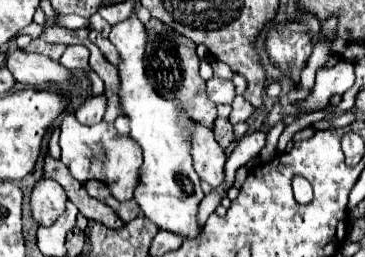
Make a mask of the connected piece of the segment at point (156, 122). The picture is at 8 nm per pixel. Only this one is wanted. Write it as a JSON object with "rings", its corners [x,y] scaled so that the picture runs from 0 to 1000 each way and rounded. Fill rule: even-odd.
{"rings":[[[362,62],[301,117],[301,163],[323,187],[334,218],[329,265],[329,389],[334,444],[356,459],[356,529],[395,584],[395,638],[384,661],[384,716],[367,747],[367,778],[384,794],[400,848],[411,848],[438,895],[493,911],[515,934],[548,918],[553,879],[542,879],[542,802],[559,770],[548,732],[548,685],[526,646],[515,521],[493,490],[504,428],[477,397],[444,381],[400,311],[395,288],[395,187],[400,187],[395,93]]]}

